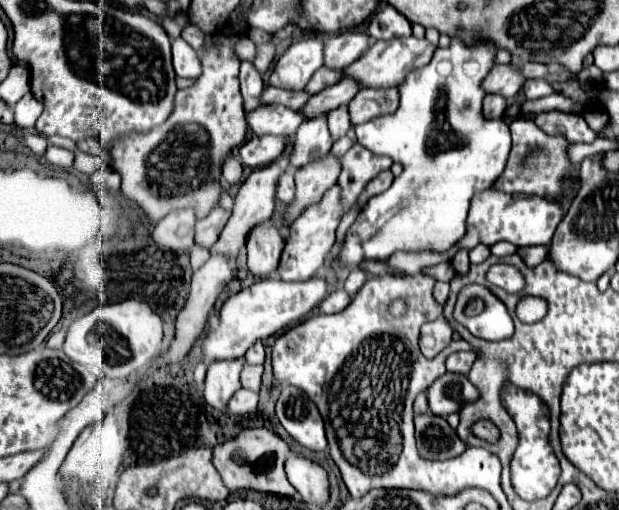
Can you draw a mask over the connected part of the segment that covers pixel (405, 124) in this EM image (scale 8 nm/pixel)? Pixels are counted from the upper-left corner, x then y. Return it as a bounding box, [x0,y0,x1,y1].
[338,37,510,267]

